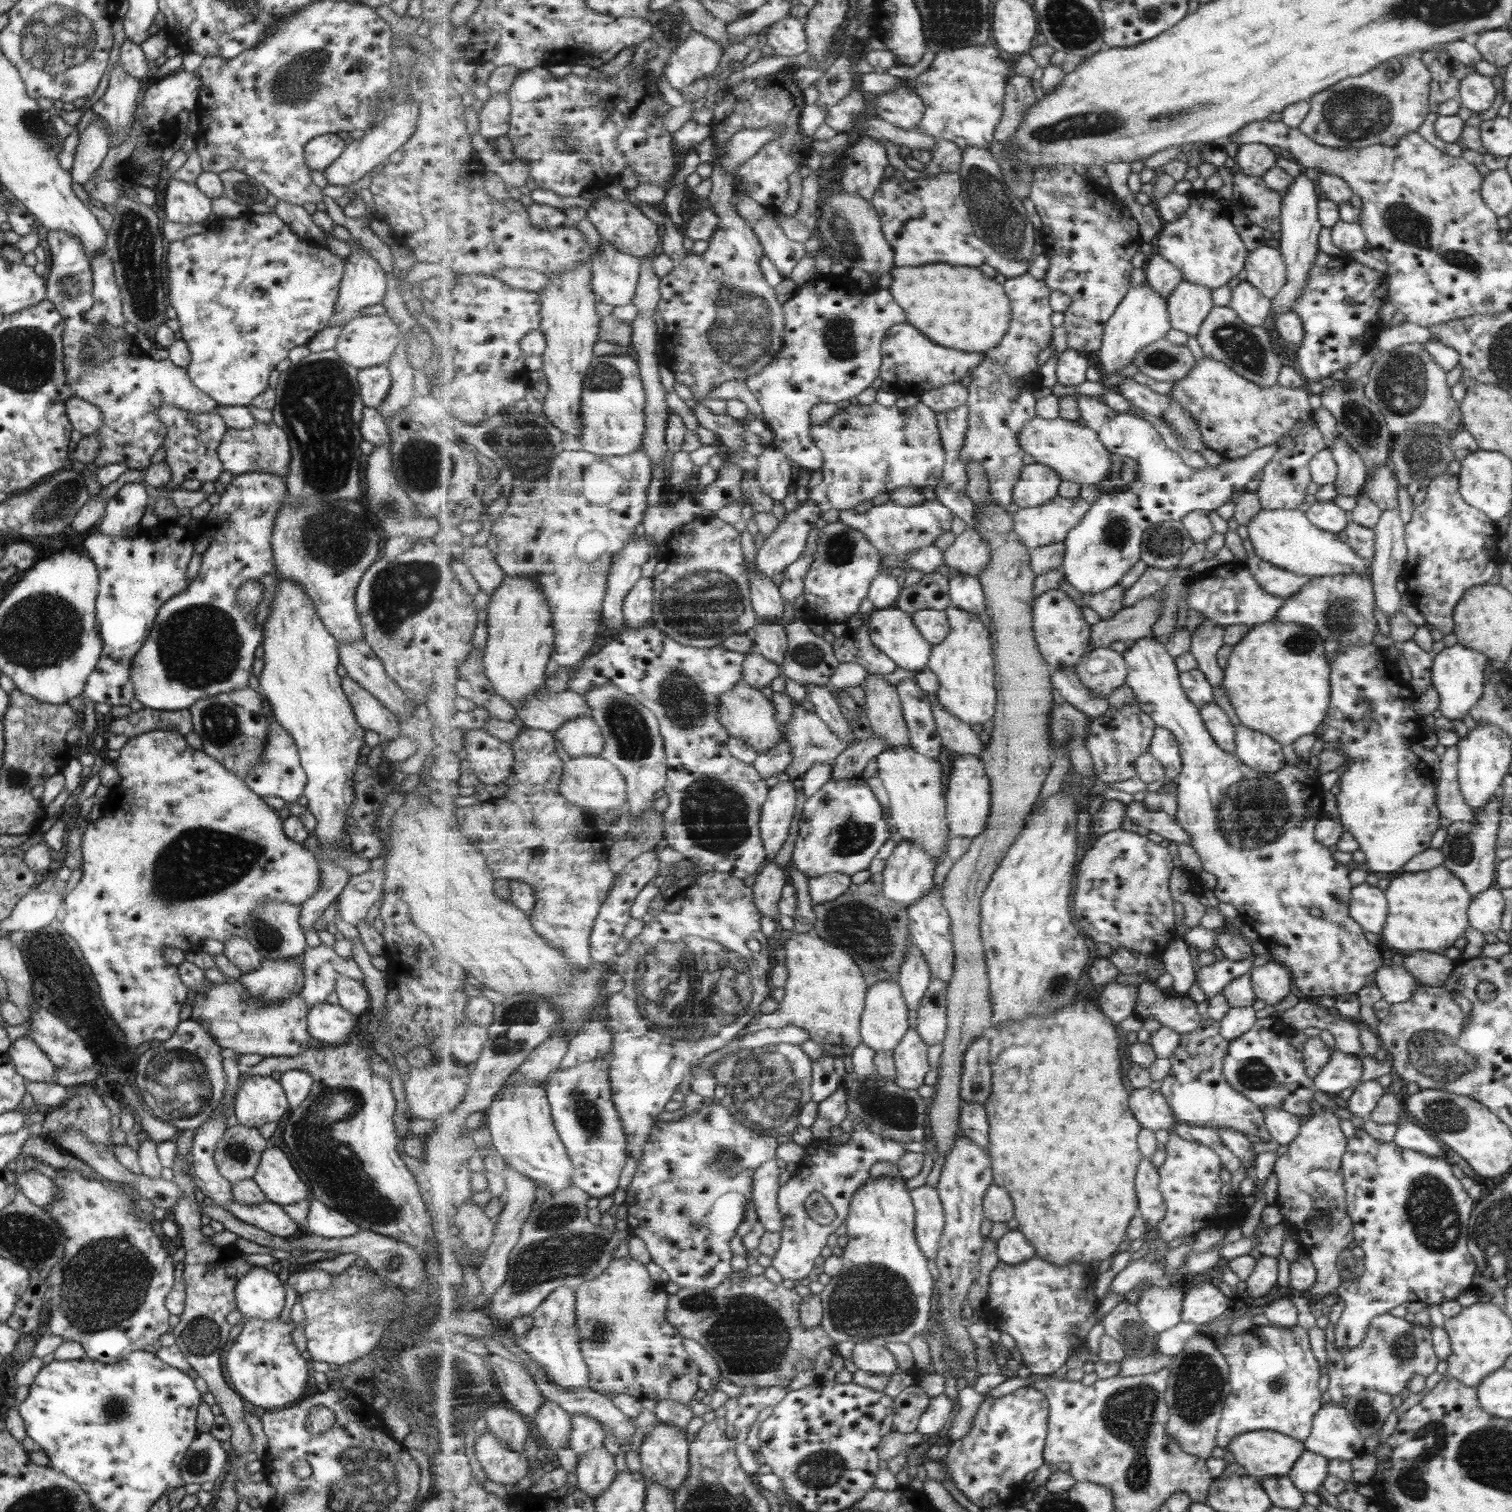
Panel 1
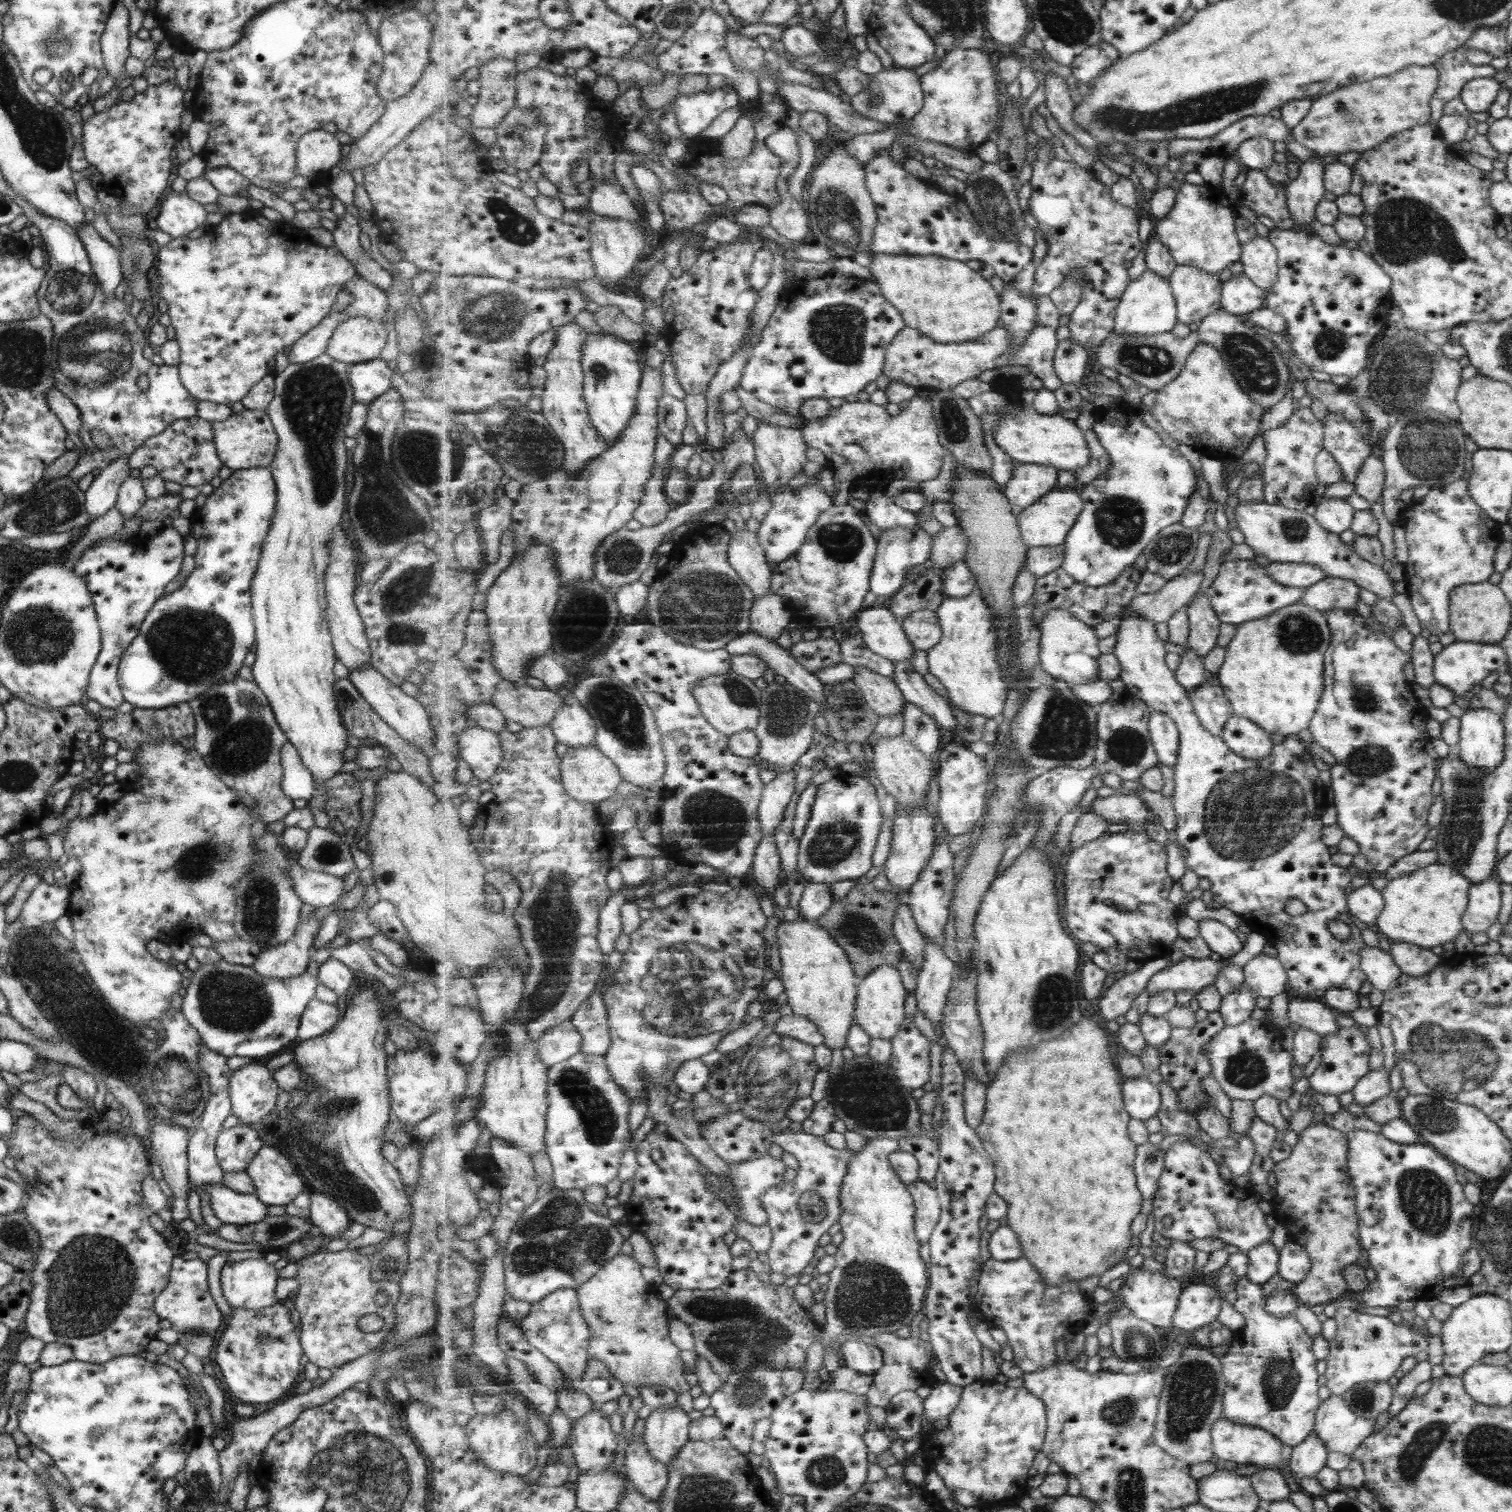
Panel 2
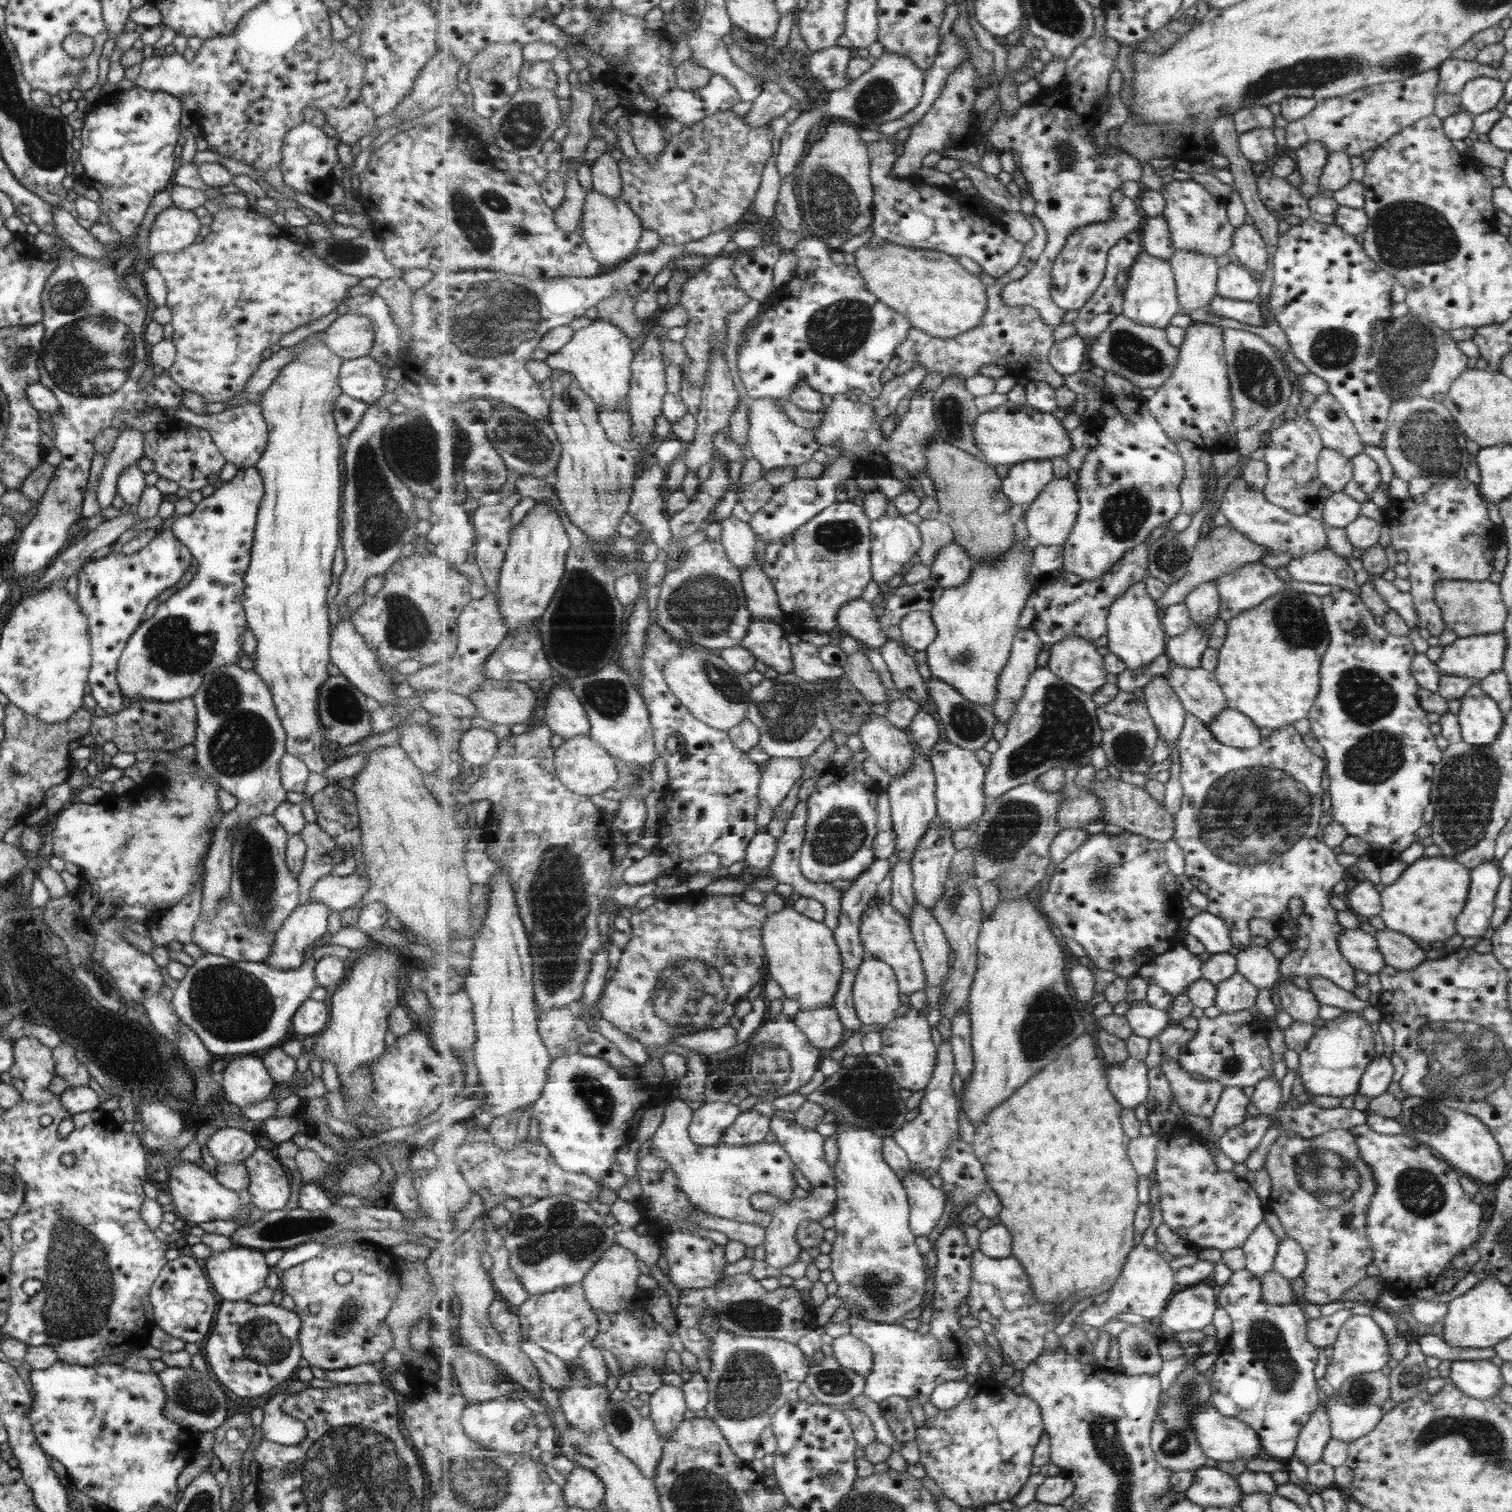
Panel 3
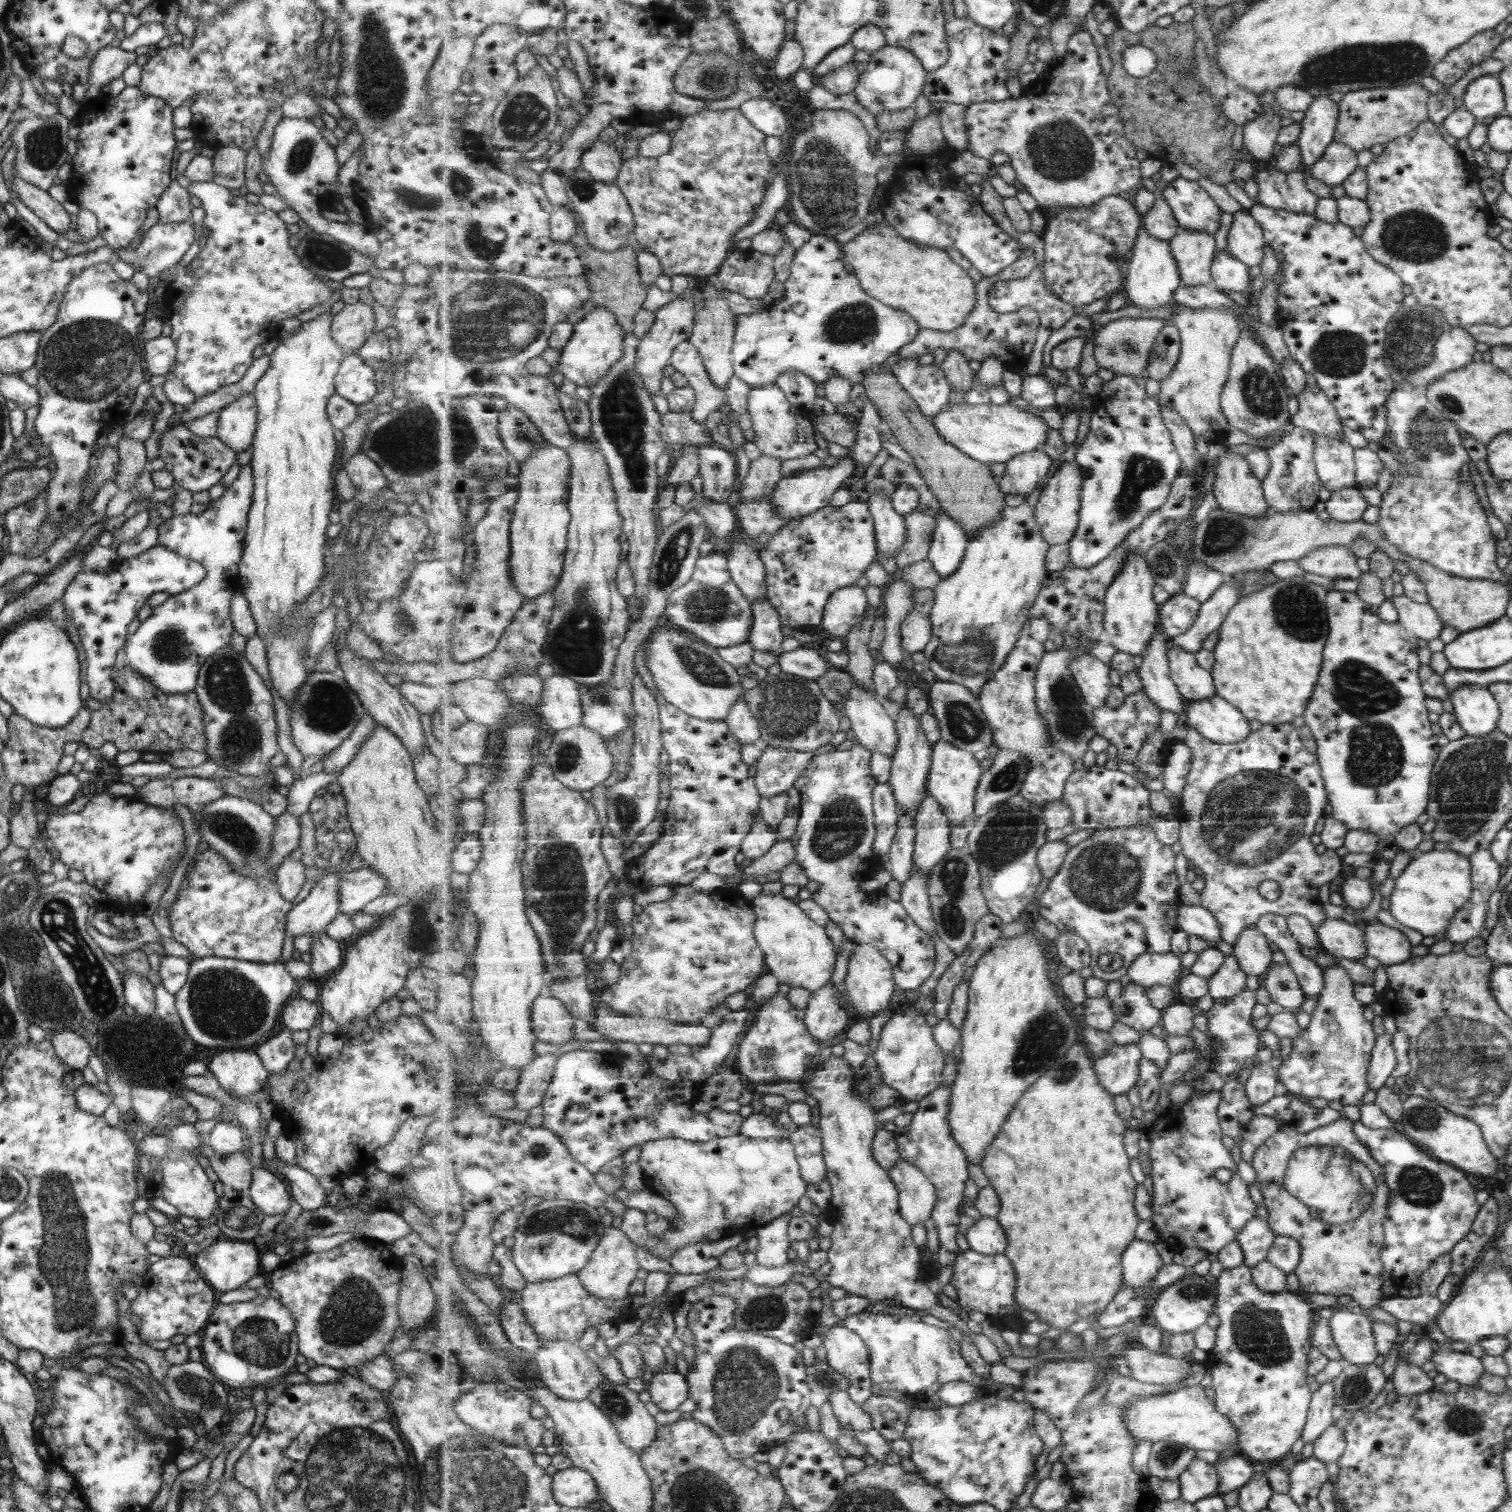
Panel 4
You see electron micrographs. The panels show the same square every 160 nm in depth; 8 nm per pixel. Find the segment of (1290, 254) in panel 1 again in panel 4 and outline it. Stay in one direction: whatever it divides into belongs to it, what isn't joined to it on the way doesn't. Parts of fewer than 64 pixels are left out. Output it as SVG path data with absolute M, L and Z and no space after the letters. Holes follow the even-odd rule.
M1327 95L1312 97L1313 102L1305 110L1305 116L1299 122L1300 134L1296 140L1301 169L1305 172L1319 156L1323 156L1325 148L1332 142L1333 130L1337 123L1337 106Z

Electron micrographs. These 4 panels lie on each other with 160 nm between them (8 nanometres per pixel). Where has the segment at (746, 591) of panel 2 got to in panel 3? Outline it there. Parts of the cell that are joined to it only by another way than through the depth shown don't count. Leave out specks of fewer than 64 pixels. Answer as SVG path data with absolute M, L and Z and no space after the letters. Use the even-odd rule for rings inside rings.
M705 540L688 549L684 564L673 572L669 571L663 580L655 612L657 625L671 637L712 652L741 645L753 618L743 588L742 571L731 562L720 540Z

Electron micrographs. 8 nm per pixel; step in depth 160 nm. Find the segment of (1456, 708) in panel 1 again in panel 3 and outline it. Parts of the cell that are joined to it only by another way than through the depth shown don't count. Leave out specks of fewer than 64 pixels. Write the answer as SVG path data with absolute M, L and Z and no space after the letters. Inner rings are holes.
M1502 632L1457 637L1443 647L1435 666L1443 675L1480 681L1489 673L1502 669L1503 651L1505 639Z

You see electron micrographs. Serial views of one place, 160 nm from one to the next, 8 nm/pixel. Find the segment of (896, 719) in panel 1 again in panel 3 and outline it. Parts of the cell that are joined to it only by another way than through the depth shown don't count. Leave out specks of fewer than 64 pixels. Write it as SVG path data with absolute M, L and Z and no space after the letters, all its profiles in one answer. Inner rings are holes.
M865 652L851 654L844 668L845 677L866 696L868 702L879 704L887 700L889 688L883 684L880 674L875 671L874 665Z

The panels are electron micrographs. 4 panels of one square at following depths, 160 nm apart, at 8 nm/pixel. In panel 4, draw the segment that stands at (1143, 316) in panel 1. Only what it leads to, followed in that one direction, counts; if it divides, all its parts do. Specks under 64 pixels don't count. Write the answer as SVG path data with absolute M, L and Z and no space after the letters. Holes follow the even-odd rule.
M1145 227L1141 228L1138 235L1135 247L1128 258L1122 293L1127 295L1135 307L1143 310L1167 306L1169 302L1173 302L1175 290L1183 284L1178 262L1171 254L1170 242L1163 242L1151 236Z

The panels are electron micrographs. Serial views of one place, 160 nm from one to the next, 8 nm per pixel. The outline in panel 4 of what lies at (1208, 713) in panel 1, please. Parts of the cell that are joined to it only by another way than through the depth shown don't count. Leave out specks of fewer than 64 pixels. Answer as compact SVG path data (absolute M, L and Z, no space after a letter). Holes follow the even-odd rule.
M1170 643L1167 654L1171 678L1188 704L1217 695L1212 672L1199 666L1195 653L1175 648Z

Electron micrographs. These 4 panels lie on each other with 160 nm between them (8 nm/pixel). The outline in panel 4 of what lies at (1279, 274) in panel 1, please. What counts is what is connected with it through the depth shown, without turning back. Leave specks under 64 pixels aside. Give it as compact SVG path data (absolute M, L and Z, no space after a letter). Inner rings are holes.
M1238 210L1232 214L1227 249L1232 258L1245 266L1261 264L1265 253L1262 227L1248 211Z

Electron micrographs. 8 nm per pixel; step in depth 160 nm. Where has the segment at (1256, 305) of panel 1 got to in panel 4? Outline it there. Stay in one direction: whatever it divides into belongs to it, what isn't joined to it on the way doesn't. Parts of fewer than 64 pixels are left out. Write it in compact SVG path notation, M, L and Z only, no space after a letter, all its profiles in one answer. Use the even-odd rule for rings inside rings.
M1217 252L1211 268L1213 282L1219 289L1248 294L1250 283L1249 274L1247 273L1248 266L1232 258L1230 253Z

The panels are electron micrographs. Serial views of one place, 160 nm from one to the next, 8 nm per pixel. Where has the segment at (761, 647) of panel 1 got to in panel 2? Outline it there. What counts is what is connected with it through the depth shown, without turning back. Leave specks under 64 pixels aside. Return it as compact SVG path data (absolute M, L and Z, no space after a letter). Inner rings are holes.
M767 594L756 597L751 608L751 631L777 640L791 624L792 616L780 595Z

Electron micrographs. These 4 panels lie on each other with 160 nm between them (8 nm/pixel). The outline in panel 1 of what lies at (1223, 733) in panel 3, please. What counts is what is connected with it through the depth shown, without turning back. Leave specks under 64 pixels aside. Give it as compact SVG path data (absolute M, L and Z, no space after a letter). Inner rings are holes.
M1241 724L1234 726L1234 730L1234 754L1243 764L1266 773L1275 772L1285 764L1278 742Z

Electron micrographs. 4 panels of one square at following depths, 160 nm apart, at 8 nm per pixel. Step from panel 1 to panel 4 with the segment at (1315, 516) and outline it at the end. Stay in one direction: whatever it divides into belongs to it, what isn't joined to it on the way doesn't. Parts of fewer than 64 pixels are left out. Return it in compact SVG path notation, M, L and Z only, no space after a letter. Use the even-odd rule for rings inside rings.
M1354 486L1331 492L1324 502L1327 514L1337 522L1353 522L1361 519L1365 506L1367 503Z

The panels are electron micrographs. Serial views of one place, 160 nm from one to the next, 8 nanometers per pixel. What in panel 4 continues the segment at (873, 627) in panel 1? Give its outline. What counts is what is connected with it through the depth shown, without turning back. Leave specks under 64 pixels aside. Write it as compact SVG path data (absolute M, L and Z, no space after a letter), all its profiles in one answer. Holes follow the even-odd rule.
M847 586L837 590L827 602L822 628L839 638L850 634L869 610L865 590L859 586Z

